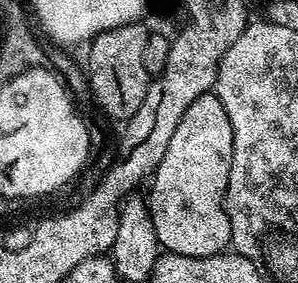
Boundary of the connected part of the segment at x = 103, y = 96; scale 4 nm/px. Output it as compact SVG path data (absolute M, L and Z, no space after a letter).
M139 22L101 32L87 47L86 80L90 83L90 92L103 114L119 122L130 120L136 114L152 81L150 73L144 70L142 59L150 33L143 26Z

